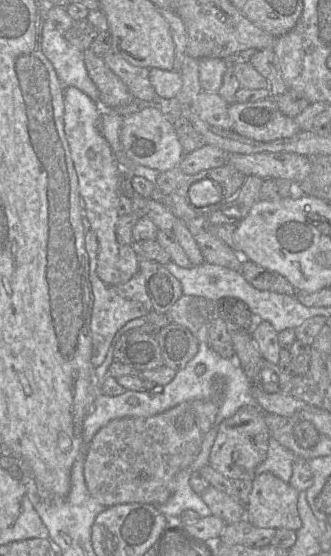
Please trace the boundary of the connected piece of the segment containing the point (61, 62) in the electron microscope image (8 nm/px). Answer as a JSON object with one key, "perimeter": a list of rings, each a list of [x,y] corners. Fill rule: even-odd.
{"perimeter":[[[47,18],[42,27],[42,52],[52,63],[63,88],[76,87],[103,109],[99,91],[90,79],[81,50],[70,44]]]}

